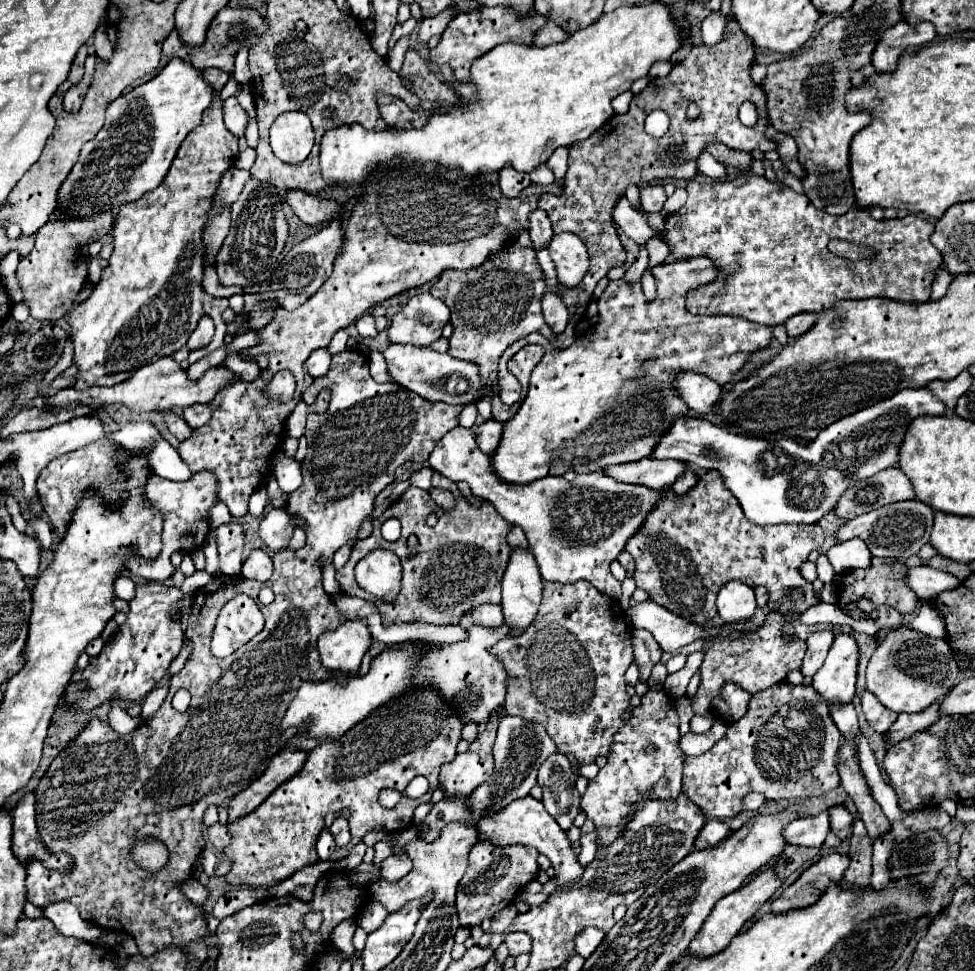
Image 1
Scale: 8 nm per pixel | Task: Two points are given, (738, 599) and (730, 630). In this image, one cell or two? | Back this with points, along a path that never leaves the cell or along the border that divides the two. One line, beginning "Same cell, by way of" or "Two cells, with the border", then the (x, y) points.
Two cells, with the border (722, 620), (727, 623), (738, 623), (739, 621), (750, 619), (754, 615), (754, 612), (757, 610), (758, 606)

